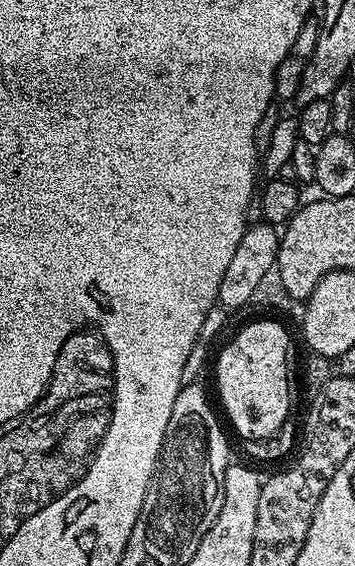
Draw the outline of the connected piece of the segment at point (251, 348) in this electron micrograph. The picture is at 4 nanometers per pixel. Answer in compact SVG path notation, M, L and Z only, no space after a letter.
M257 320L254 324L249 324L246 328L241 328L233 336L233 341L221 352L221 357L217 360L217 392L221 395L221 404L225 407L224 419L229 419L228 427L238 432L245 439L245 442L254 440L265 440L269 436L274 436L276 432L282 431L286 427L285 419L289 416L289 332L277 320Z

